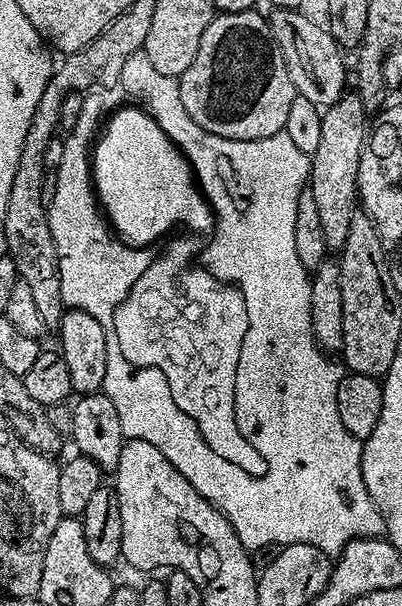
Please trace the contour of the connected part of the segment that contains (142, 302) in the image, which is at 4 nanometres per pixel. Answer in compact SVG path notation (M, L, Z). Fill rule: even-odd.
M145 50L137 51L132 57L128 57L128 61L124 65L124 69L120 73L120 77L126 77L126 83L130 81L144 81L148 83L148 95L152 97L170 97L176 99L174 105L178 105L178 137L182 137L182 145L188 149L182 149L180 145L174 143L174 135L162 125L162 119L156 117L156 113L148 107L148 105L134 105L134 113L132 111L120 111L116 113L116 119L109 117L101 120L106 126L102 137L96 137L96 129L94 129L94 139L92 143L82 143L82 131L87 127L85 122L80 121L76 127L65 136L65 147L63 149L63 161L60 162L56 174L56 193L53 201L48 204L48 214L50 217L50 228L52 229L52 237L56 245L56 253L58 254L58 268L60 269L60 293L62 294L63 304L67 308L76 311L87 311L92 313L92 317L96 317L96 321L100 321L101 327L104 328L106 340L108 341L108 373L104 373L104 385L102 391L112 401L112 405L116 405L116 413L120 413L120 429L126 439L139 439L140 441L149 441L151 445L156 445L156 449L160 449L160 453L164 453L164 457L168 457L168 461L172 461L172 465L176 465L176 469L180 469L180 473L184 473L184 477L192 485L192 489L196 489L196 493L200 493L200 497L204 497L215 507L224 518L232 525L232 529L236 529L236 537L240 537L240 541L246 546L247 551L253 553L259 551L264 545L285 545L287 543L303 543L304 545L316 545L316 549L320 549L326 555L337 557L354 539L376 539L379 538L386 530L386 522L382 520L382 514L378 512L378 506L372 501L372 497L368 493L368 489L364 485L364 477L362 476L362 444L363 440L352 437L352 433L348 433L348 429L344 429L344 421L340 421L340 409L336 409L336 389L340 385L344 374L343 368L337 362L333 363L331 356L327 352L319 349L314 342L314 334L312 333L312 297L310 296L310 275L304 265L300 265L300 257L296 257L296 201L300 197L300 193L307 186L310 178L310 156L300 153L300 149L296 149L296 145L292 141L292 137L288 137L285 131L276 133L272 137L264 137L263 139L253 139L252 141L244 141L243 139L225 139L216 133L208 133L208 129L204 129L200 125L196 125L196 121L192 121L192 117L188 117L188 109L184 109L184 101L180 101L180 89L178 88L178 79L172 75L159 73L152 65L152 61L148 61Z

